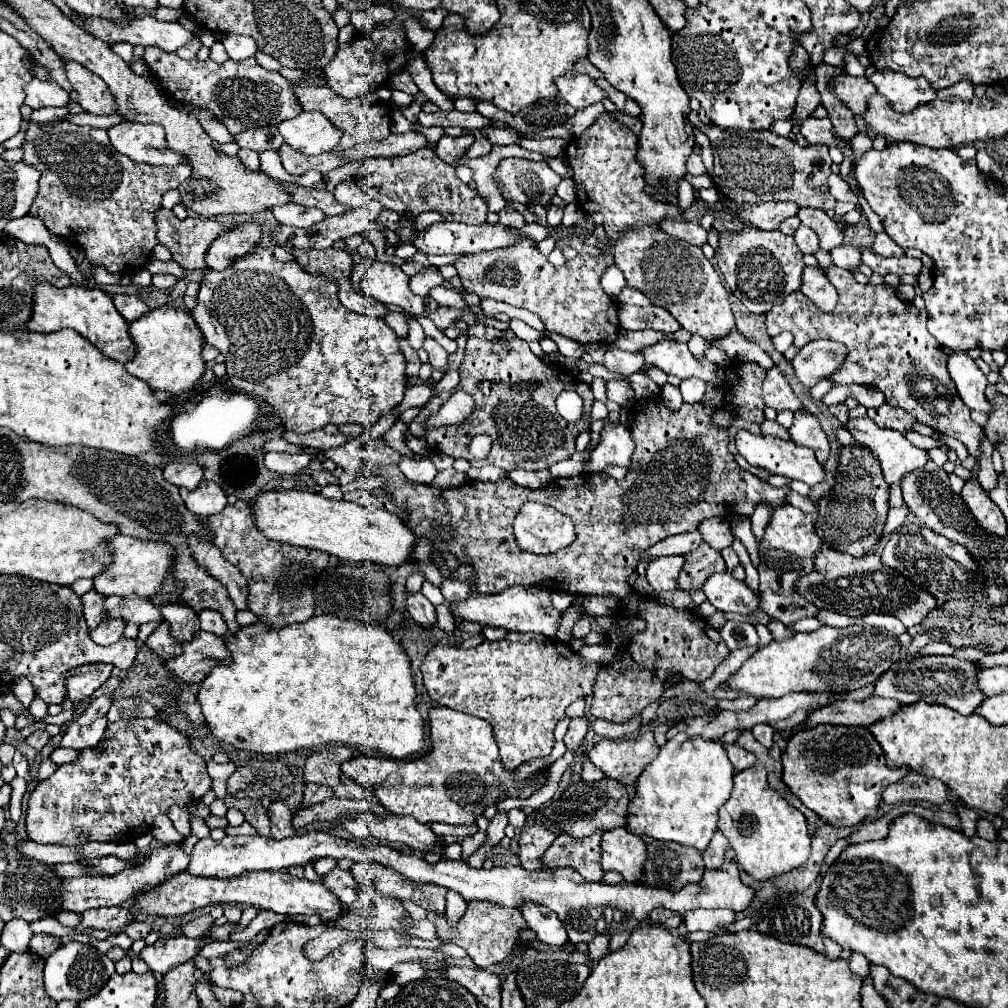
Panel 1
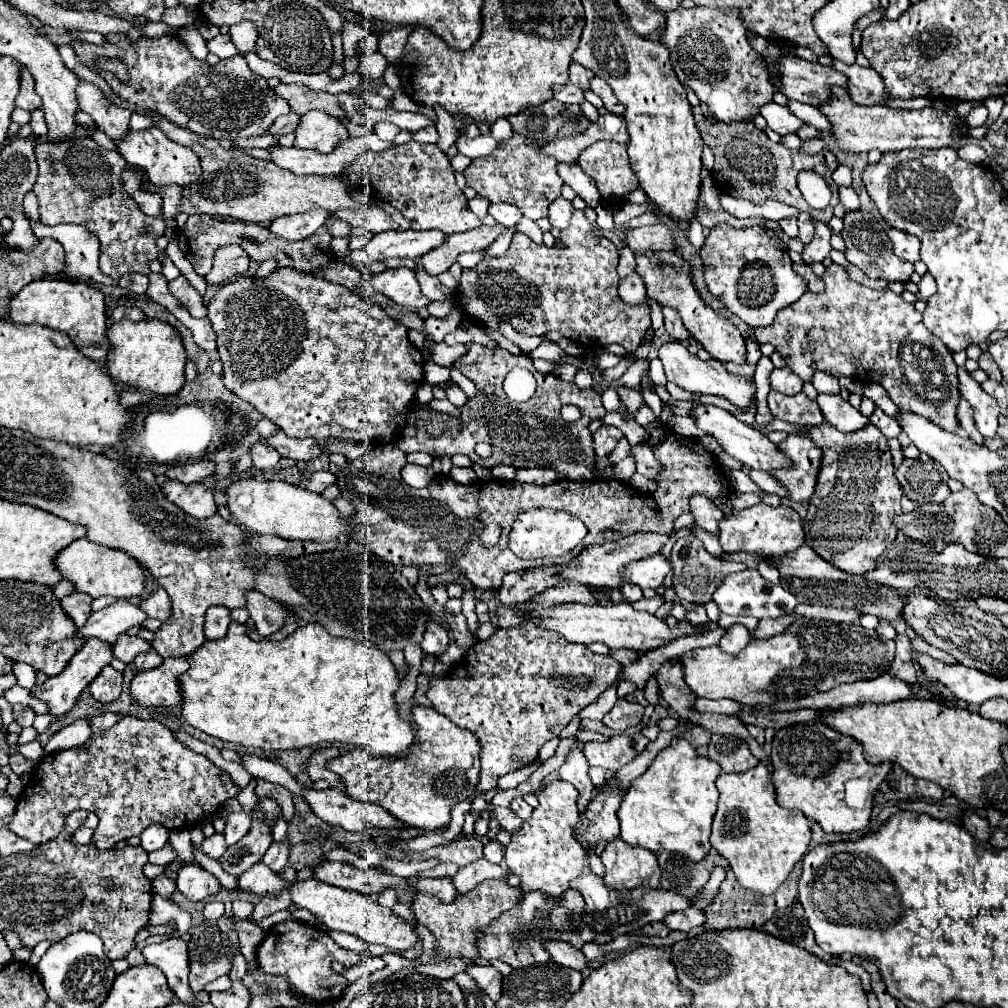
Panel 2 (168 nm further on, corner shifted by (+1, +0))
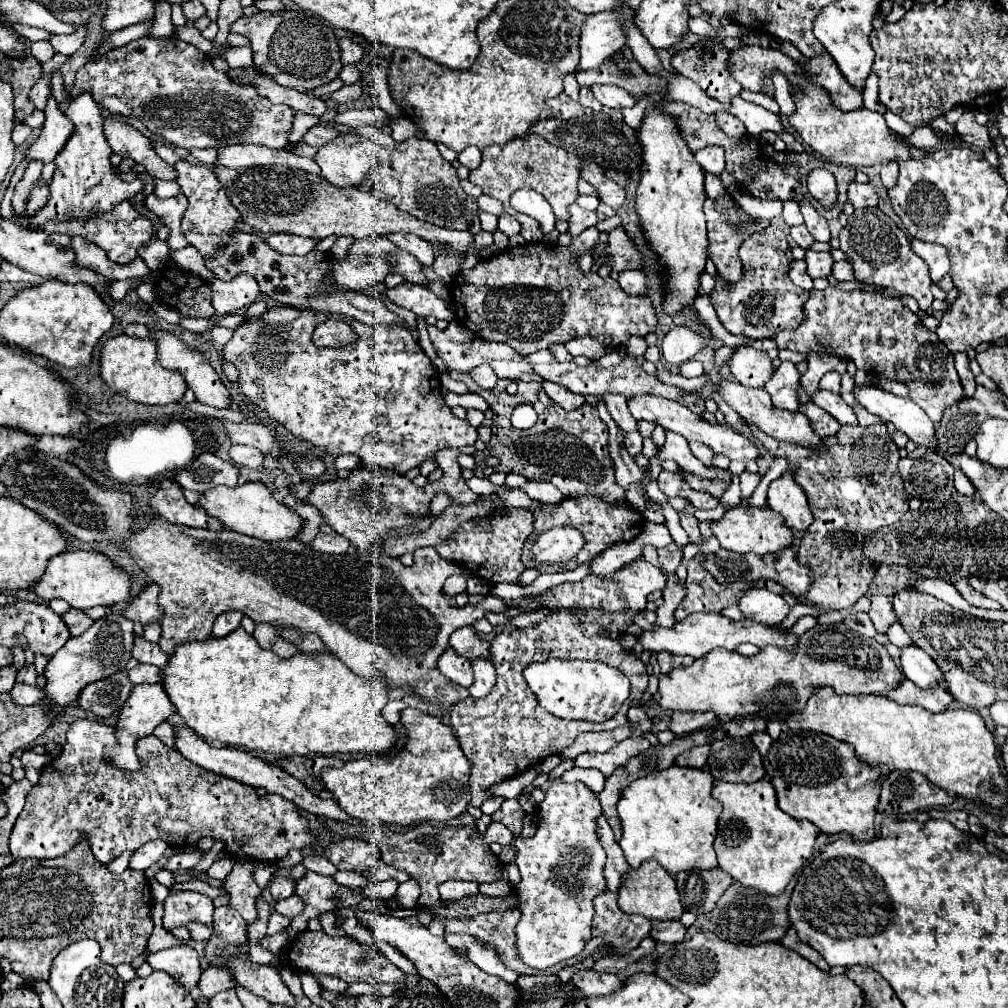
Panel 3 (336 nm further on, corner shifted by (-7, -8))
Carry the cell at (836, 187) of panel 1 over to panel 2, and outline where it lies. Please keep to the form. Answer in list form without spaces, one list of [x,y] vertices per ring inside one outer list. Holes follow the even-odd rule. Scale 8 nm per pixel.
[[[840,187],[840,203],[846,207],[846,211],[858,211],[860,207],[860,201],[858,201],[858,195],[854,193],[852,187]]]

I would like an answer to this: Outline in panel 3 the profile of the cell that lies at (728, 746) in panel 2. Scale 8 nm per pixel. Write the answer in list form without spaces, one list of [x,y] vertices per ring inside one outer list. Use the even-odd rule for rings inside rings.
[[[748,737],[714,741],[708,753],[708,769],[716,781],[754,783],[764,777],[762,757]]]

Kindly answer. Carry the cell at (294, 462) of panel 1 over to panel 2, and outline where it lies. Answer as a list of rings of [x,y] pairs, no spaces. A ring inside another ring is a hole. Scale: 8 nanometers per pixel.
[[[256,443],[252,447],[252,461],[254,461],[256,469],[268,471],[268,469],[276,467],[276,463],[280,461],[280,455],[278,455],[278,451],[274,451],[274,447],[268,447],[264,443]]]

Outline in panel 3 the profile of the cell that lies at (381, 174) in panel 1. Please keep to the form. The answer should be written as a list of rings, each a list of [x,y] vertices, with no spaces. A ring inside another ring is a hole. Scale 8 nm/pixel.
[[[410,137],[398,143],[394,149],[380,149],[378,167],[368,175],[362,189],[390,201],[400,211],[438,227],[470,231],[474,235],[480,231],[480,211],[476,199],[464,193],[456,169],[440,155],[438,147],[434,147],[434,143],[426,143],[426,139]]]

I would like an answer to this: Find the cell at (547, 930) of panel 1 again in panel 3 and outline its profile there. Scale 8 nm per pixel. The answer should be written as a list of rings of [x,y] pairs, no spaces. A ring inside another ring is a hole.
[[[592,969],[578,971],[578,973],[572,977],[572,983],[574,983],[576,987],[580,987],[586,997],[612,995],[614,991],[618,991],[618,989],[624,985],[624,983],[618,979],[618,975],[598,973],[598,971],[592,971]]]

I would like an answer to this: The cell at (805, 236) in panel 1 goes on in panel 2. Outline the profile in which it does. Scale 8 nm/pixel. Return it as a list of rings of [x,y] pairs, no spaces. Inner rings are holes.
[[[800,213],[798,215],[798,229],[800,229],[798,239],[804,245],[808,245],[812,241],[812,237],[814,237],[814,225],[812,225],[812,217],[808,213]]]

